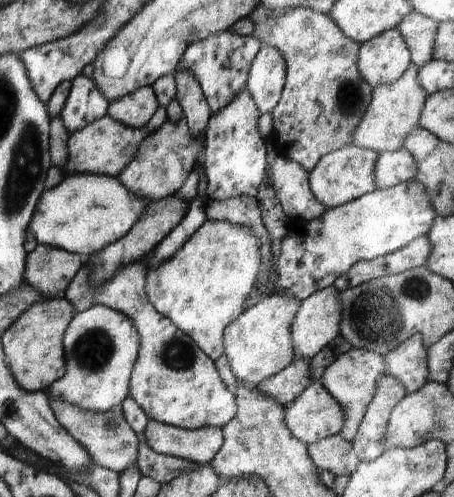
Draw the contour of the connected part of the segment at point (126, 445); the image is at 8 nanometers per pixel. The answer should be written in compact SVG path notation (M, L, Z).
M50 399L50 403L54 413L58 415L59 422L70 431L75 441L81 442L86 447L87 453L94 458L96 465L118 475L127 469L137 467L139 439L125 420L121 407L111 409L107 413L91 413L59 399Z

